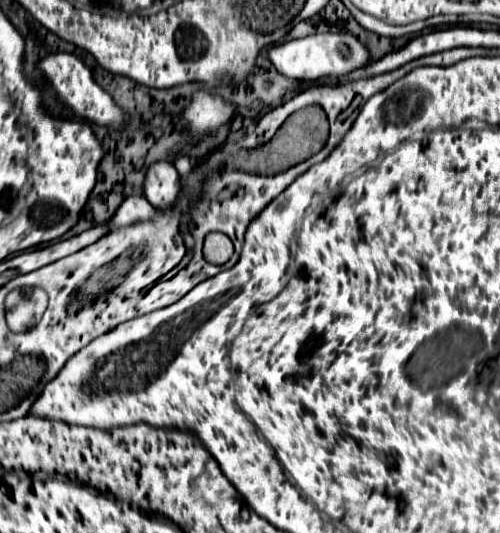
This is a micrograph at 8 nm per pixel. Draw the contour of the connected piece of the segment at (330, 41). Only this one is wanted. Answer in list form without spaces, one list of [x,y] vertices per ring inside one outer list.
[[[313,33],[301,39],[293,39],[283,45],[269,47],[267,59],[281,75],[297,81],[315,81],[319,77],[329,77],[329,75],[341,77],[351,73],[353,69],[359,69],[371,63],[369,51],[349,33]]]

